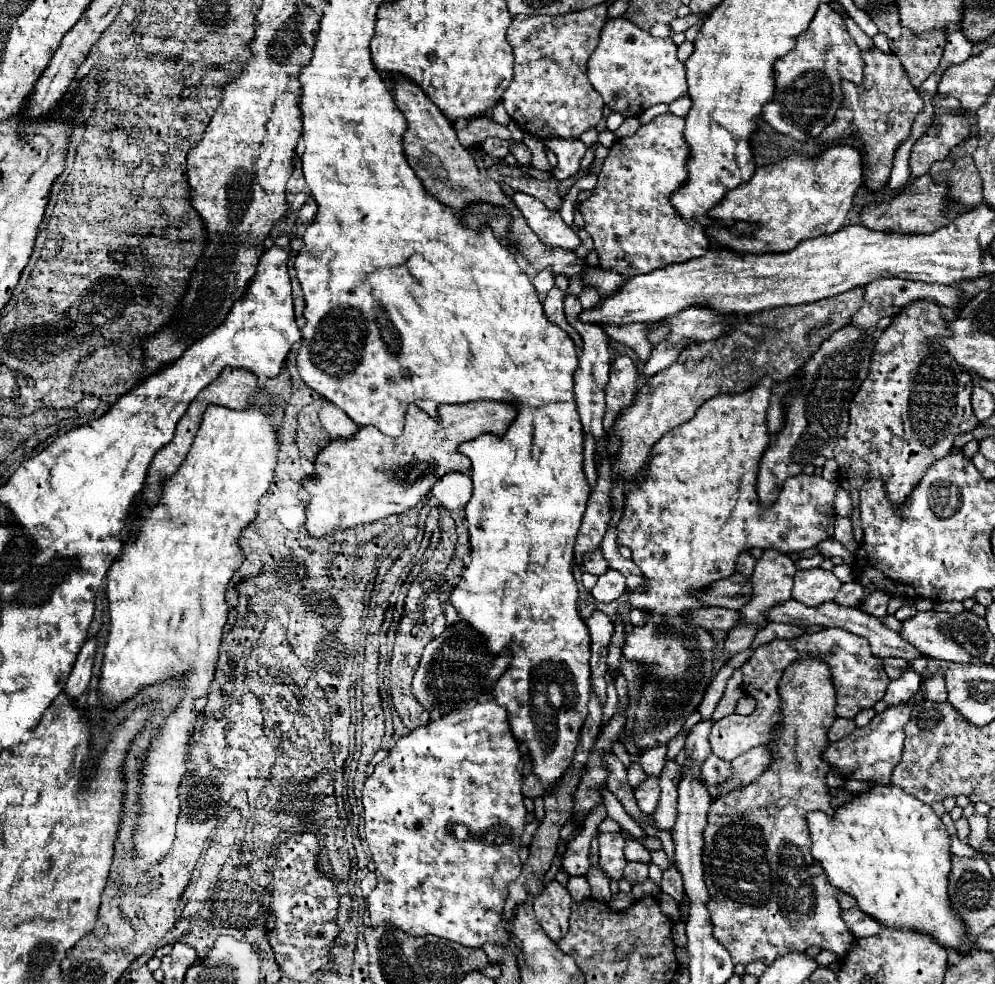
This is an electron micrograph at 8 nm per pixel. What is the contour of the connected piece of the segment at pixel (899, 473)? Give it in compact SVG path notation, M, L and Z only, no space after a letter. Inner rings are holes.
M928 299L908 303L876 339L868 379L862 383L860 391L852 399L850 427L844 439L838 441L834 459L840 465L838 483L850 493L854 501L854 513L850 521L852 521L856 543L860 543L862 539L858 493L868 479L874 479L874 477L882 479L890 501L902 503L912 493L912 487L924 475L928 465L932 465L936 459L942 459L944 455L950 453L954 437L960 433L972 431L978 425L978 419L974 417L972 405L970 405L970 395L974 387L972 375L956 363L956 359L946 351L944 345L932 345L930 339L934 337L952 337L952 331L948 329L940 313L940 305Z

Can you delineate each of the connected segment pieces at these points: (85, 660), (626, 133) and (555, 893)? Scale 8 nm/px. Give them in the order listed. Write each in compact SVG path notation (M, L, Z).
M90 639L84 643L84 647L80 649L80 655L76 659L76 665L66 681L64 693L70 697L70 701L78 701L80 695L86 691L88 683L90 683L90 675L92 675L92 663L94 663L94 653L96 653L96 639Z
M624 119L624 123L616 129L614 135L616 135L618 139L622 139L622 137L630 137L638 127L640 127L640 119Z
M550 881L544 887L544 893L534 899L534 913L542 929L552 941L560 941L568 931L568 915L570 915L572 897L566 887L558 881Z

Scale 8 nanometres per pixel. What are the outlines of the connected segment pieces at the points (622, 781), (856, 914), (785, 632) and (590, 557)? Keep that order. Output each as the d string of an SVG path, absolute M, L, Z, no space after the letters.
M608 753L608 755L602 757L602 763L604 763L604 769L608 771L608 781L606 781L606 785L608 785L608 789L618 797L618 801L624 805L624 809L628 811L628 815L632 815L636 821L648 821L648 823L652 823L650 815L642 813L642 811L638 809L636 799L634 799L634 791L632 791L630 785L628 785L626 769L624 769L624 765L620 763L620 759L618 759L616 755Z
M856 907L843 910L842 919L846 921L846 925L854 937L870 937L870 935L876 935L880 931L880 923L876 923L874 919L868 919L868 915L864 915Z
M768 623L764 629L760 629L750 645L750 649L756 649L764 643L770 643L774 639L794 639L794 637L800 637L804 635L806 629L802 627L796 627L796 625L784 625L784 623Z
M588 551L582 559L582 569L592 575L604 575L608 571L608 563L600 551Z

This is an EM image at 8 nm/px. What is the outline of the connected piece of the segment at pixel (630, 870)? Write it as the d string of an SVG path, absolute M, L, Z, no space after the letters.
M628 863L624 869L624 879L628 879L632 885L638 881L648 879L648 865L644 863Z

